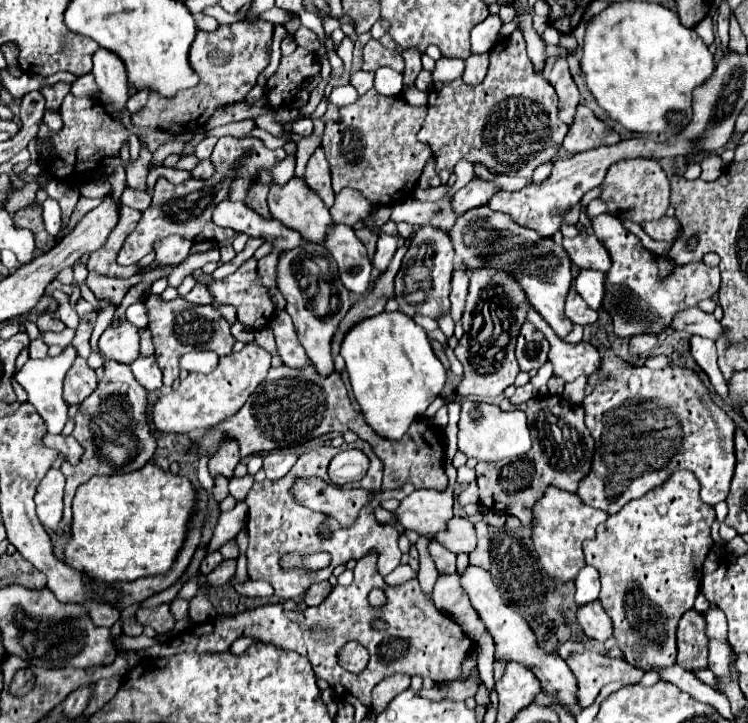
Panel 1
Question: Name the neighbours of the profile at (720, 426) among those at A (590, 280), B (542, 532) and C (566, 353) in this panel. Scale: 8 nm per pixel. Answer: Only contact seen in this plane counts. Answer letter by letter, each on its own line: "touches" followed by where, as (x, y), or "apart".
A: apart
B: touches (589, 505)
C: touches (600, 365)

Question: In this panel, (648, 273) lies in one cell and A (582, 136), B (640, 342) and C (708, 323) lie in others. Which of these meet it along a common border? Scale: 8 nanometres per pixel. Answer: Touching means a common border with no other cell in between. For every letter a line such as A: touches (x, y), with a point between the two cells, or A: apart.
A: apart
B: touches (636, 335)
C: touches (683, 309)

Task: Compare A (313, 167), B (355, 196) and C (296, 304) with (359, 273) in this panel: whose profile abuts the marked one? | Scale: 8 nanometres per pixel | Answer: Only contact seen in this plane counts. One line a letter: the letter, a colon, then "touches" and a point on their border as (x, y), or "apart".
A: apart
B: touches (342, 223)
C: touches (337, 268)

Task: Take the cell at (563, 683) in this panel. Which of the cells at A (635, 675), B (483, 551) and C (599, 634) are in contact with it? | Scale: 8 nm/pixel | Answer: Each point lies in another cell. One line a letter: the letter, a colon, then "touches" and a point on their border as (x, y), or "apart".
A: touches (575, 681)
B: touches (480, 567)
C: apart

